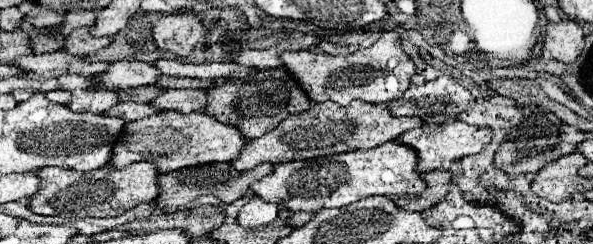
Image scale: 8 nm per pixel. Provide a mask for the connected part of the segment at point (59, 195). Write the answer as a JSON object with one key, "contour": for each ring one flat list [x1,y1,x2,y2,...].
{"contour":[[141,161,133,163,125,169,115,169,111,165,97,169,97,171,75,171,75,169,61,169,61,167,43,167,37,171,39,177,43,177,43,189,31,197,29,209,39,215,63,215,63,217,119,217,121,213,141,205,151,203,159,197,159,171,153,163]]}

